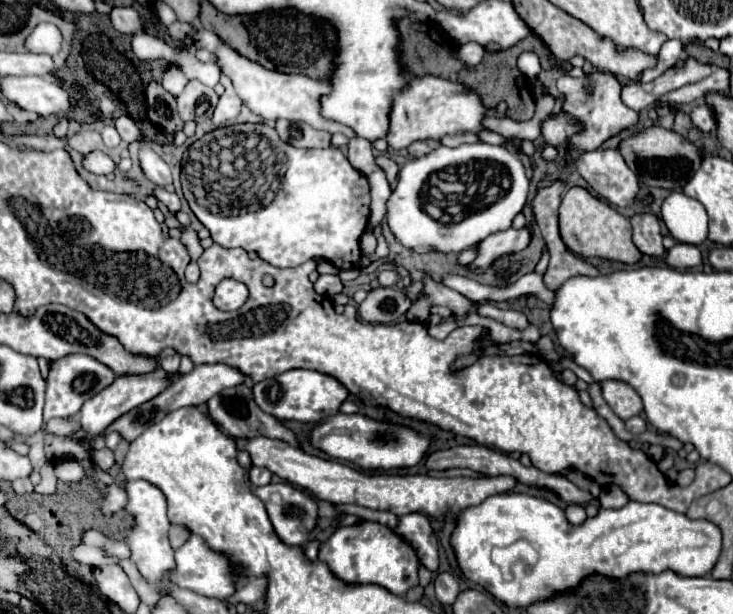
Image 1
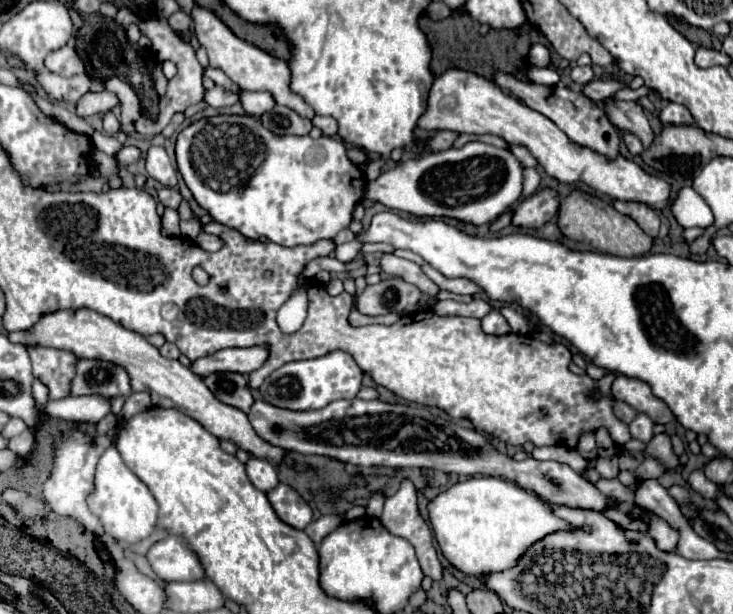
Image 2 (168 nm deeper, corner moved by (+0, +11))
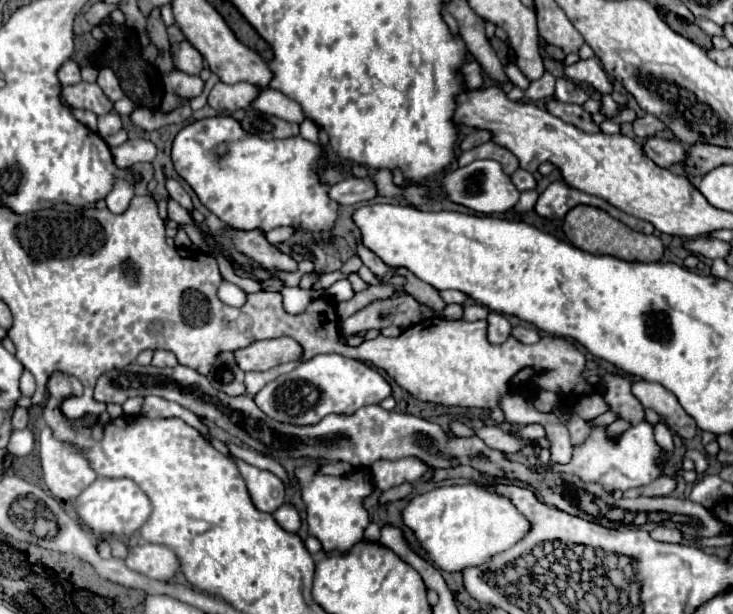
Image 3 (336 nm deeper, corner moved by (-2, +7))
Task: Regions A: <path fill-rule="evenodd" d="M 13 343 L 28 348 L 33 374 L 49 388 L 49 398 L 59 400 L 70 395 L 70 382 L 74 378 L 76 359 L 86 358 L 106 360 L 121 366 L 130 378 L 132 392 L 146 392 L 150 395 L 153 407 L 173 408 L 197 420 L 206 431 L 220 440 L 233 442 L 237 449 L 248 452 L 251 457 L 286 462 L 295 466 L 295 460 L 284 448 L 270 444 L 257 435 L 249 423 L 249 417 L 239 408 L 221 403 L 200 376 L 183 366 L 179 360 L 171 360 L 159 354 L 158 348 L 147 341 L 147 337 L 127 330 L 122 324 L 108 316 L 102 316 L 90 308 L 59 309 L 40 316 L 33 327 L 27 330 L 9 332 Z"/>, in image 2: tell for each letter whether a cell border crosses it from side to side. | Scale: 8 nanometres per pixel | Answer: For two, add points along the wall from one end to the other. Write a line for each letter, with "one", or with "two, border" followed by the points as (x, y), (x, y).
A: two, border (28, 348), (34, 345), (55, 347), (70, 351), (76, 358)

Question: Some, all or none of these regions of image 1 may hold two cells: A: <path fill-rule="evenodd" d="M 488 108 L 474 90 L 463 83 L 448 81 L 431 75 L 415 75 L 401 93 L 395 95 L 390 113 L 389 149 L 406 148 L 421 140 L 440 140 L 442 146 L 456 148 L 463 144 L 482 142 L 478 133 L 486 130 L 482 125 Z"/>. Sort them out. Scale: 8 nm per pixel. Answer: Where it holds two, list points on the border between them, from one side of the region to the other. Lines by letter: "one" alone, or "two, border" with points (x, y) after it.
A: two, border (477, 134), (451, 133), (439, 139)

